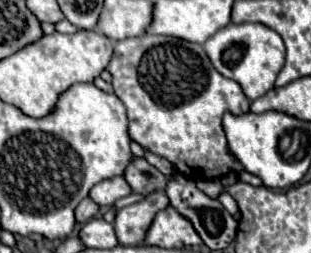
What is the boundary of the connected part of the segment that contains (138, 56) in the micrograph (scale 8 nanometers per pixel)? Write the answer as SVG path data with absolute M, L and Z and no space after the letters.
M141 34L139 38L127 38L113 44L113 56L107 70L113 74L111 84L115 88L117 98L127 108L129 136L135 142L139 142L143 148L149 148L153 154L167 158L175 166L177 172L181 172L183 176L191 180L221 178L227 172L237 172L241 182L247 182L251 186L261 184L259 178L245 172L243 166L229 154L227 138L221 124L221 118L225 112L245 114L249 110L249 100L235 80L221 76L213 68L201 44L171 38L171 36Z

